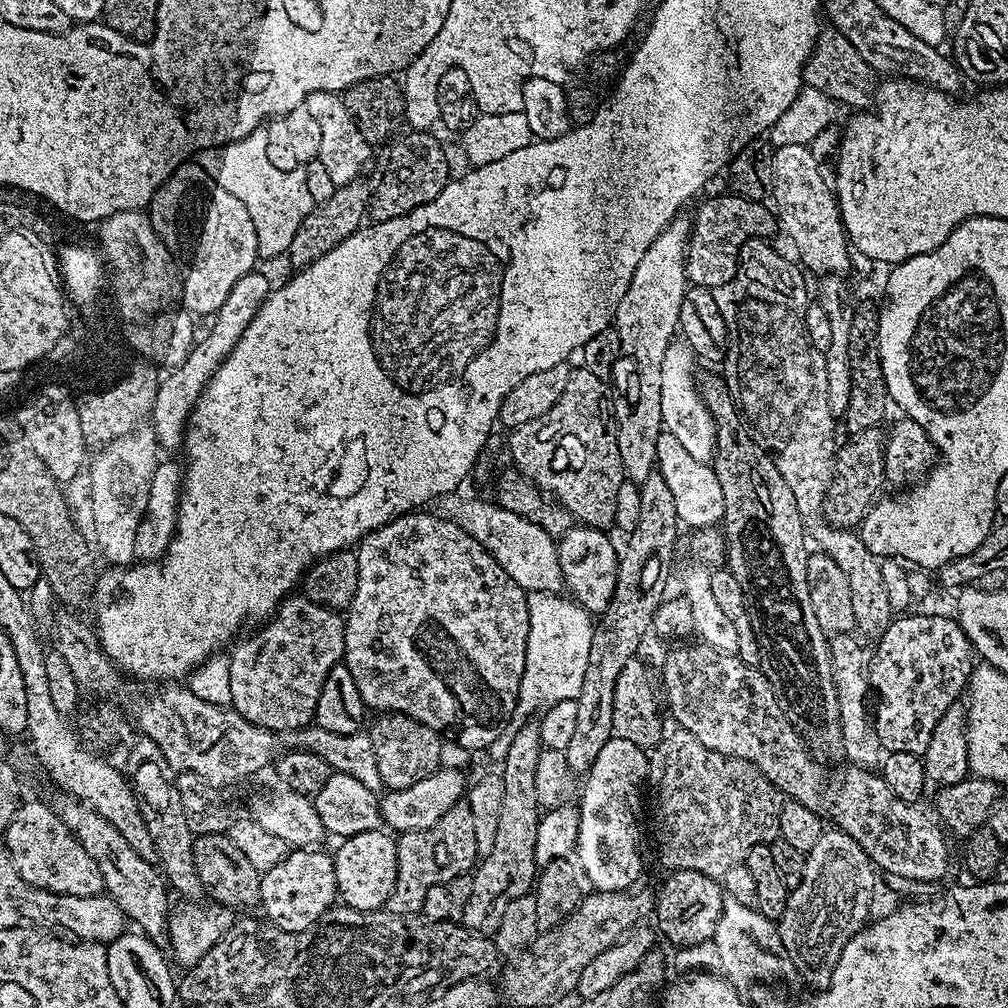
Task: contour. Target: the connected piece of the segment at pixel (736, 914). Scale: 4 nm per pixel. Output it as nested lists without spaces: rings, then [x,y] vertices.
[[[729,896],[724,897],[714,939],[718,946],[719,971],[733,985],[752,984],[755,980],[772,980],[776,972],[782,971],[783,968],[792,968],[790,958],[782,946],[777,921],[766,918],[756,907],[742,906],[742,902],[734,902],[734,898]]]

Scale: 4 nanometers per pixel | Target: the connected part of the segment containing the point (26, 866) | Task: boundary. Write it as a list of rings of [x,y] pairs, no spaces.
[[[38,801],[21,803],[14,814],[10,826],[2,834],[3,843],[8,846],[18,874],[36,888],[45,888],[47,892],[56,892],[59,896],[98,896],[104,892],[102,874],[82,850],[78,838],[61,822],[51,807]]]

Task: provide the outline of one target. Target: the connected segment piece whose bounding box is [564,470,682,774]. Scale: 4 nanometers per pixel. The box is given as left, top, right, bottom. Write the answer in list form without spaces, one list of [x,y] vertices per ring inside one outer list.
[[[653,470],[640,484],[642,498],[638,526],[627,533],[628,545],[619,553],[620,565],[618,578],[614,586],[614,598],[610,606],[595,621],[590,642],[590,658],[586,658],[586,678],[582,678],[582,690],[576,699],[578,719],[570,746],[566,746],[566,762],[574,774],[586,774],[594,766],[602,746],[611,740],[614,733],[614,686],[618,684],[618,674],[622,666],[637,655],[644,635],[653,631],[652,620],[655,612],[666,599],[664,583],[668,580],[668,567],[672,564],[672,555],[676,548],[676,531],[682,525],[678,518],[678,509],[666,478],[659,470]]]

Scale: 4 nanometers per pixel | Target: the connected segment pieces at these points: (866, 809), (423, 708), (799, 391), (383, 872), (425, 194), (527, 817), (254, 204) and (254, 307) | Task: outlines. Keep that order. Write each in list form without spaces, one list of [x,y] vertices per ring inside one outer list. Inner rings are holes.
[[[677,643],[677,648],[665,654],[664,692],[662,688],[663,699],[664,696],[668,699],[668,708],[683,731],[694,734],[702,746],[718,754],[742,758],[758,766],[758,770],[762,770],[762,774],[766,774],[766,778],[770,778],[770,782],[774,782],[774,786],[787,799],[802,802],[802,806],[814,810],[821,818],[832,819],[831,823],[835,827],[850,834],[850,838],[862,846],[862,850],[881,873],[889,872],[900,880],[917,880],[920,884],[932,884],[943,878],[948,870],[948,844],[944,841],[946,832],[931,815],[928,817],[923,812],[923,807],[902,802],[902,798],[898,798],[898,794],[886,786],[883,776],[859,764],[848,764],[837,772],[823,768],[818,761],[812,760],[813,753],[804,743],[803,736],[796,731],[796,725],[788,719],[776,691],[759,667],[744,664],[739,655],[719,652],[709,644],[688,643]]]
[[[428,510],[408,512],[405,516],[395,516],[391,522],[378,530],[366,534],[355,549],[358,558],[358,594],[352,607],[347,609],[344,621],[344,659],[354,682],[358,685],[358,694],[362,694],[365,709],[383,714],[397,712],[403,716],[413,716],[418,722],[447,733],[447,728],[460,728],[460,744],[464,748],[486,750],[509,727],[516,713],[516,699],[522,682],[522,670],[526,666],[526,642],[530,634],[530,614],[528,613],[528,593],[498,566],[498,562],[474,537],[462,526],[445,516],[433,514]]]
[[[764,238],[745,242],[740,247],[740,264],[734,278],[712,289],[714,302],[718,302],[718,311],[728,331],[728,355],[722,361],[722,376],[736,397],[744,423],[771,453],[778,474],[786,478],[786,486],[790,486],[790,494],[794,494],[800,515],[811,518],[819,514],[823,504],[825,507],[832,486],[838,451],[838,420],[830,410],[830,398],[826,398],[824,353],[812,345],[806,334],[804,319],[810,303],[810,288],[804,285],[805,273],[768,244],[771,243]]]
[[[374,829],[366,833],[354,834],[344,839],[342,846],[334,852],[334,874],[336,875],[336,891],[339,899],[354,910],[374,912],[385,907],[387,900],[394,890],[396,875],[398,874],[397,837],[391,831]]]
[[[412,130],[407,134],[409,136],[401,135],[391,145],[393,148],[388,152],[380,185],[375,185],[370,205],[370,216],[375,223],[381,224],[390,218],[410,214],[410,210],[418,206],[426,206],[426,202],[438,198],[438,194],[442,194],[442,190],[448,185],[448,156],[444,153],[439,138],[432,136],[436,134],[428,130]]]
[[[525,722],[512,732],[512,741],[502,761],[506,794],[502,797],[502,814],[498,818],[494,846],[490,854],[475,865],[473,889],[462,917],[462,924],[469,932],[495,934],[506,906],[510,906],[514,898],[522,898],[533,891],[538,875],[534,838],[538,838],[538,822],[542,815],[536,792],[536,767],[541,751],[539,723]]]
[[[261,126],[238,142],[196,153],[194,160],[202,170],[206,170],[206,174],[210,174],[210,178],[214,178],[214,182],[218,182],[218,186],[222,186],[222,190],[234,194],[234,198],[246,206],[258,238],[257,253],[261,257],[283,257],[290,242],[294,242],[294,234],[298,234],[302,218],[312,212],[314,205],[310,190],[306,190],[304,168],[298,167],[289,172],[278,170],[278,166],[266,158],[267,141],[268,129]]]
[[[260,270],[250,271],[245,276],[243,276],[243,278],[240,281],[236,282],[236,284],[234,284],[234,286],[232,286],[232,290],[230,290],[230,294],[228,294],[228,298],[226,298],[226,300],[224,300],[224,304],[222,304],[221,308],[219,308],[216,311],[216,313],[213,315],[212,321],[214,321],[214,324],[211,326],[209,332],[208,332],[207,338],[201,337],[196,342],[196,344],[193,345],[193,348],[192,348],[190,354],[187,356],[186,359],[183,360],[183,362],[179,365],[179,367],[177,367],[176,369],[171,369],[161,379],[161,382],[160,382],[159,388],[158,388],[158,394],[155,395],[155,402],[154,402],[154,406],[152,407],[152,414],[151,414],[151,417],[150,417],[150,426],[151,426],[153,432],[156,435],[157,443],[163,449],[164,449],[164,447],[166,447],[166,448],[176,448],[176,449],[179,449],[181,447],[181,444],[183,443],[183,436],[184,436],[185,431],[187,429],[188,419],[192,415],[193,409],[196,407],[198,398],[204,392],[205,386],[209,383],[209,381],[212,380],[213,374],[217,371],[217,369],[220,368],[221,362],[223,362],[225,360],[225,358],[228,357],[229,353],[232,352],[234,346],[237,345],[238,338],[240,338],[242,336],[242,334],[245,332],[246,328],[249,326],[250,322],[253,321],[254,314],[256,314],[257,310],[260,309],[261,302],[264,300],[264,297],[267,295],[268,291],[271,289],[271,286],[272,286],[271,282],[270,283],[268,282],[267,278],[262,273],[260,273]]]

